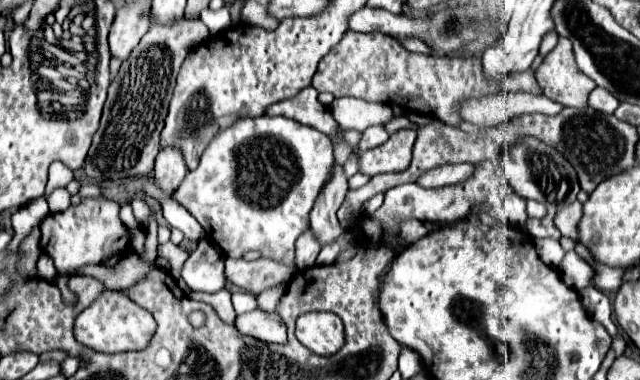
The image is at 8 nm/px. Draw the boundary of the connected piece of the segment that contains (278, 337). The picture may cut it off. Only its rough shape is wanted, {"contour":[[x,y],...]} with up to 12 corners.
{"contour":[[260,309],[236,317],[242,335],[288,343],[286,325]]}

